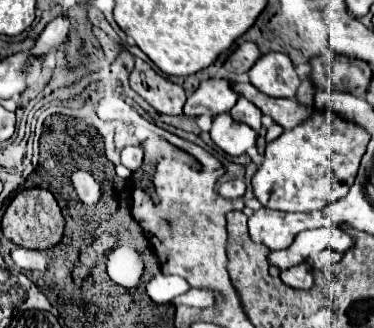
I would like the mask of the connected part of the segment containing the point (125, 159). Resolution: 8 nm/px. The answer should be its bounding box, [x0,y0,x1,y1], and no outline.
[122,146,142,172]

